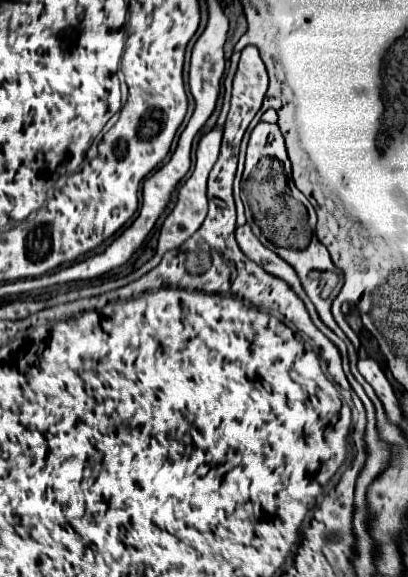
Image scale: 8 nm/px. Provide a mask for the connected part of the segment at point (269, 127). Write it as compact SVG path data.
M261 121L255 125L247 145L247 157L275 157L279 161L289 161L285 139L277 123Z

